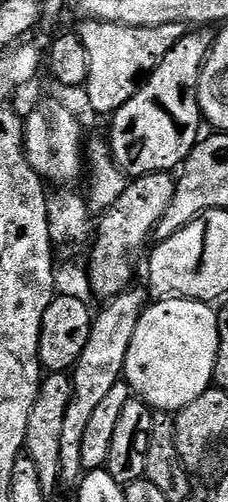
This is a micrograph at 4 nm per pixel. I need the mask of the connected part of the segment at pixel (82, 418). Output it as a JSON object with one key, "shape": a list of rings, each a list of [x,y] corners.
{"shape":[[[138,287],[127,288],[119,296],[115,296],[113,300],[103,303],[102,309],[97,309],[92,334],[88,334],[88,342],[84,346],[84,354],[80,354],[76,366],[72,369],[74,389],[72,390],[72,398],[68,402],[68,414],[64,414],[64,431],[60,438],[60,470],[62,471],[61,483],[63,485],[71,484],[74,486],[81,481],[84,469],[80,454],[82,453],[88,422],[95,410],[100,407],[100,401],[108,395],[108,390],[112,390],[112,386],[116,386],[123,379],[126,371],[126,359],[128,358],[128,346],[132,346],[132,334],[136,334],[136,326],[140,322],[143,310],[148,306],[147,289]]]}

